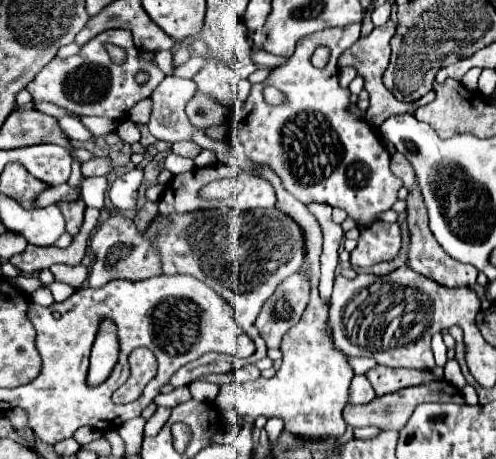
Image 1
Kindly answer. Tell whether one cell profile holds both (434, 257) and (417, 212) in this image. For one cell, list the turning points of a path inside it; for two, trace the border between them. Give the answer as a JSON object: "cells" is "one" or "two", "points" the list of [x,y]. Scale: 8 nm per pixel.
{"cells":"one","points":[[425,234]]}

